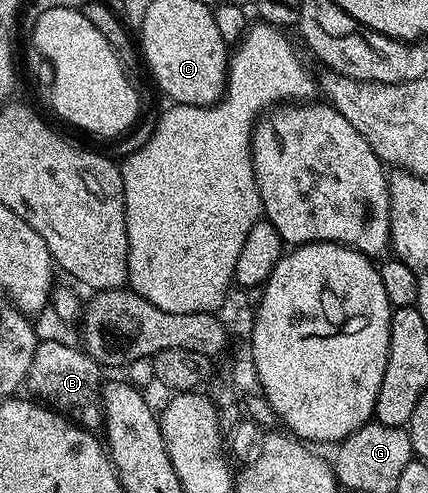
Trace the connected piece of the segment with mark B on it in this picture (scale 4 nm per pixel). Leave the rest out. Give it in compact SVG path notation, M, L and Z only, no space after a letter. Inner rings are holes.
M42 338L35 349L31 369L27 373L24 386L28 394L44 406L73 420L86 431L96 432L103 423L101 409L102 368L80 346L60 343L57 339Z

